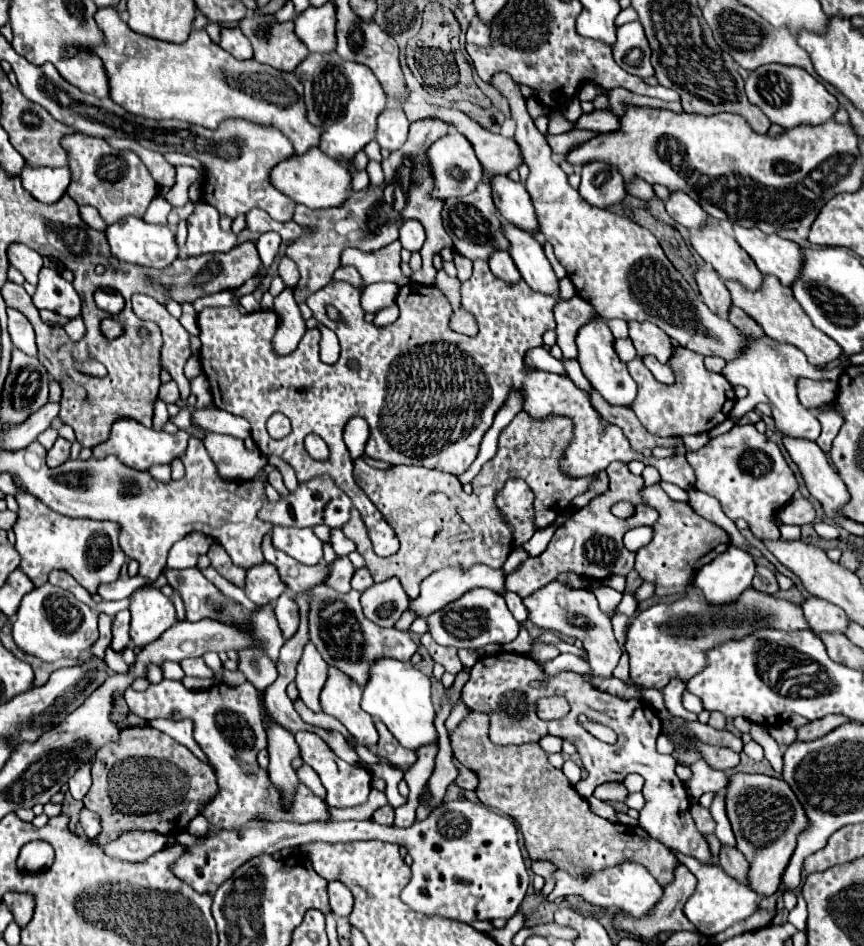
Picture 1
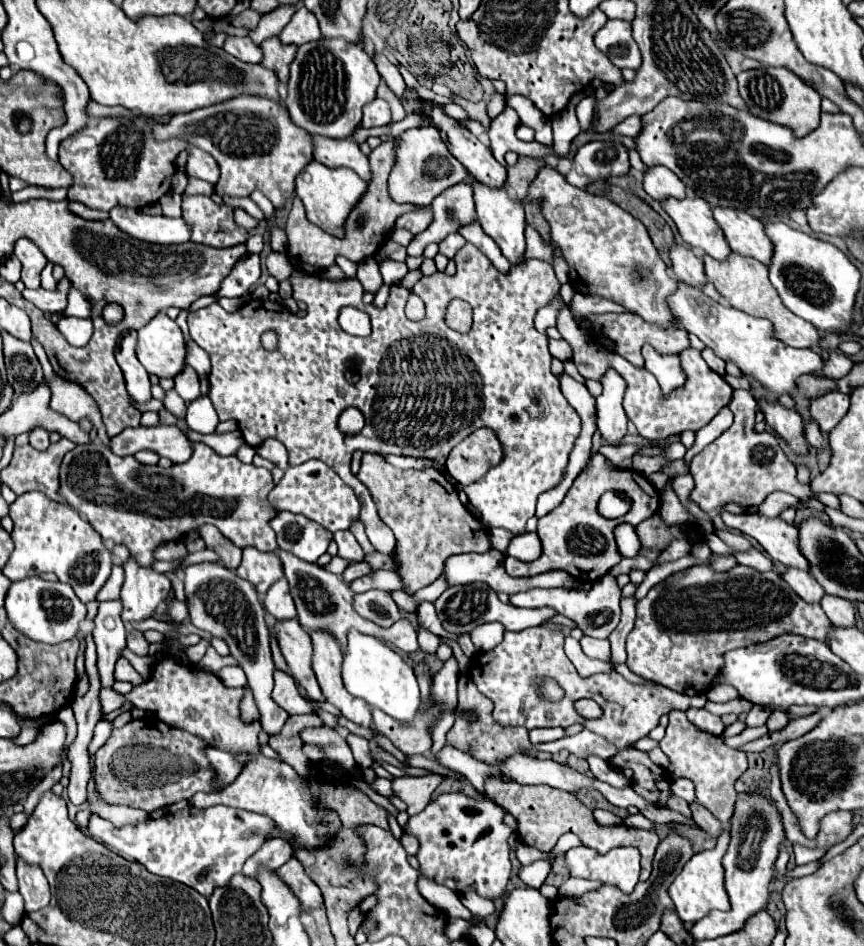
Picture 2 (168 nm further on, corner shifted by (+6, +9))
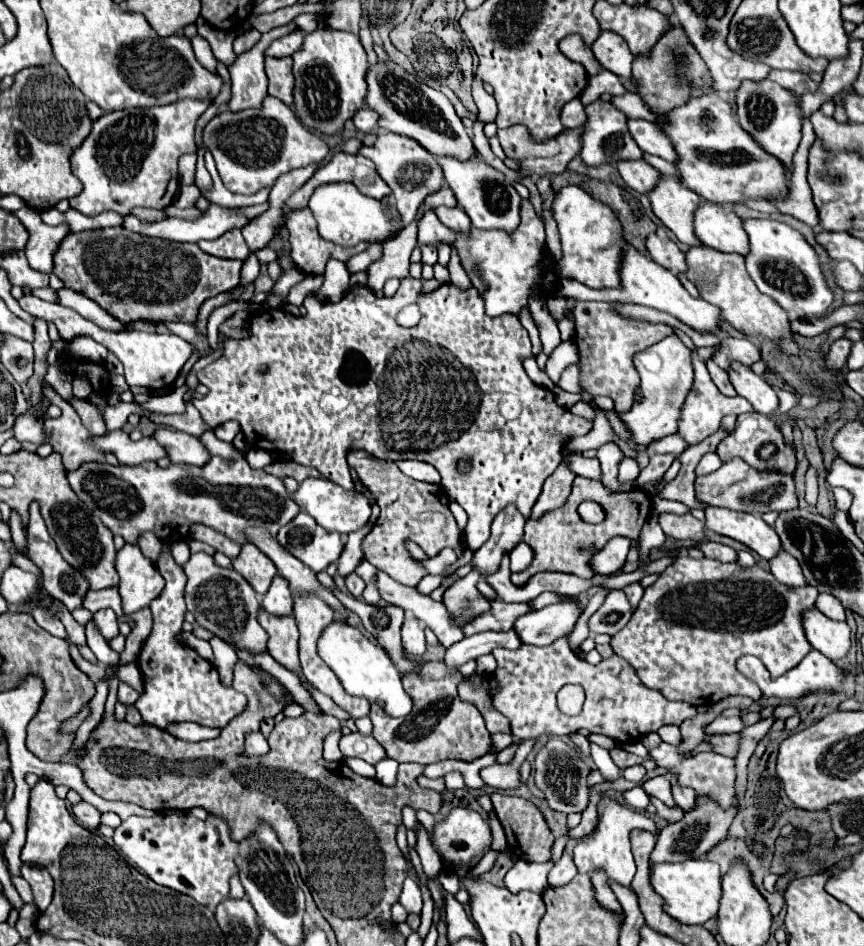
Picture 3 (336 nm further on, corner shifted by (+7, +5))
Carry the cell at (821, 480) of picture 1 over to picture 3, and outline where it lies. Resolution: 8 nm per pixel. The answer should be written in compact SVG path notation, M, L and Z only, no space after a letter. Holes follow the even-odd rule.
M732 361L728 369L728 377L736 393L748 399L758 413L766 417L774 415L774 411L778 409L776 391L762 377L758 377L750 367L740 365L738 361Z

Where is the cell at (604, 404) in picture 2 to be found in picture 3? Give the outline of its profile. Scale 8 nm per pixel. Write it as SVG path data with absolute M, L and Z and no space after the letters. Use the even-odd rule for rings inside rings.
M606 443L598 449L596 459L600 461L600 471L602 471L600 481L610 493L626 493L628 489L638 487L636 481L626 481L626 483L618 481L618 463L622 461L622 457L624 457L622 451L614 443Z

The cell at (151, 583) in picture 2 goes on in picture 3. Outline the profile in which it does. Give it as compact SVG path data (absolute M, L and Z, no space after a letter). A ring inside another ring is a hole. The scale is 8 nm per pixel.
M124 545L116 555L116 571L120 575L120 597L126 615L148 607L164 589L164 579L156 563L140 551L138 545Z

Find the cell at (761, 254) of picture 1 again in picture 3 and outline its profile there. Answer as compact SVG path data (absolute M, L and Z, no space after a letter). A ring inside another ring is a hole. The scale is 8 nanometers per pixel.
M700 203L694 213L696 239L722 253L748 253L748 235L742 219L716 203Z

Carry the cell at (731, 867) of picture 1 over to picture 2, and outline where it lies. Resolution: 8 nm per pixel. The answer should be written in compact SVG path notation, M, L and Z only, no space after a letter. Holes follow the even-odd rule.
M693 801L693 803L689 803L689 807L691 807L691 811L693 811L693 819L695 819L695 823L707 833L707 835L711 835L711 837L719 837L721 833L723 833L723 825L721 825L721 821L717 821L707 809L703 809L697 801Z

